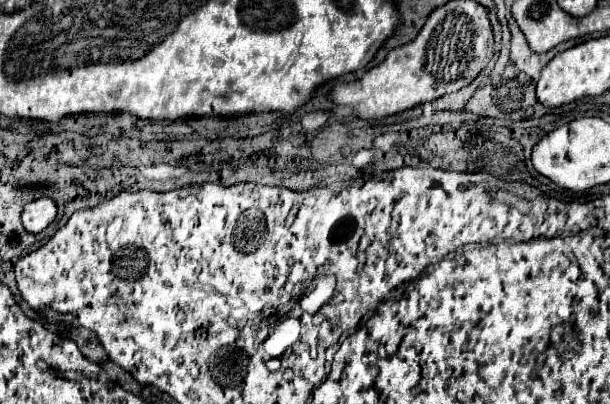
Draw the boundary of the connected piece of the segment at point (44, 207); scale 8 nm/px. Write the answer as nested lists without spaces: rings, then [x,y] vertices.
[[[37,198],[23,208],[23,228],[31,234],[43,232],[57,216],[57,204],[51,198]]]

